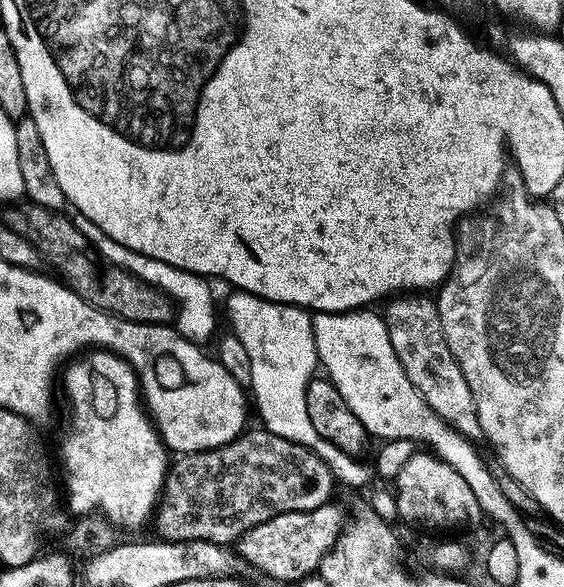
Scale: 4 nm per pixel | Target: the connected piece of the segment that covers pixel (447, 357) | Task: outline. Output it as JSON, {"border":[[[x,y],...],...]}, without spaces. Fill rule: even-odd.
{"border":[[[400,294],[389,299],[387,304],[388,309],[383,309],[382,315],[390,334],[390,346],[394,346],[394,354],[398,354],[398,362],[402,362],[406,378],[410,378],[413,386],[420,391],[421,398],[455,432],[469,438],[479,437],[481,431],[476,403],[466,382],[466,374],[462,374],[454,354],[450,354],[435,299],[428,294]]]}

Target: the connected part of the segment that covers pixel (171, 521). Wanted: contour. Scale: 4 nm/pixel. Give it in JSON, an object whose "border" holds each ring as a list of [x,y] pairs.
{"border":[[[246,430],[222,448],[183,453],[171,463],[154,513],[157,537],[165,543],[206,541],[228,546],[230,542],[235,543],[246,530],[278,514],[305,512],[329,503],[333,499],[332,484],[334,477],[328,463],[315,456],[306,446],[291,444],[273,432]]]}

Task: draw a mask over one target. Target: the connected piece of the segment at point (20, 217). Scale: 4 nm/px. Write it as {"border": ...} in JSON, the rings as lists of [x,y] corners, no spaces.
{"border":[[[24,202],[21,208],[8,208],[2,212],[5,222],[16,232],[27,237],[39,249],[43,259],[47,263],[49,260],[60,270],[59,277],[86,303],[130,322],[171,325],[174,320],[172,297],[155,284],[138,278],[133,272],[119,268],[117,264],[109,264],[95,245],[83,236],[77,225],[66,217],[67,215],[52,212],[49,208],[31,202]]]}

